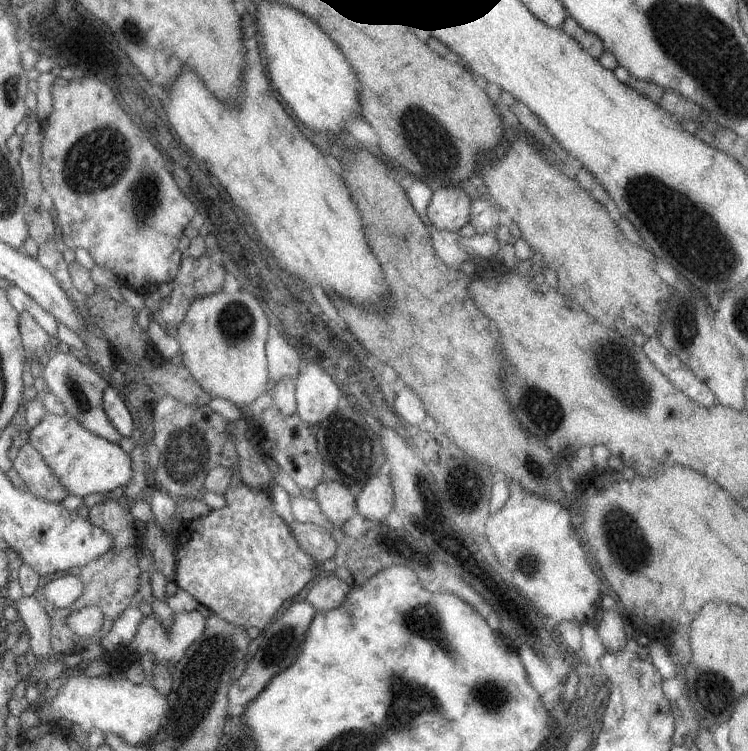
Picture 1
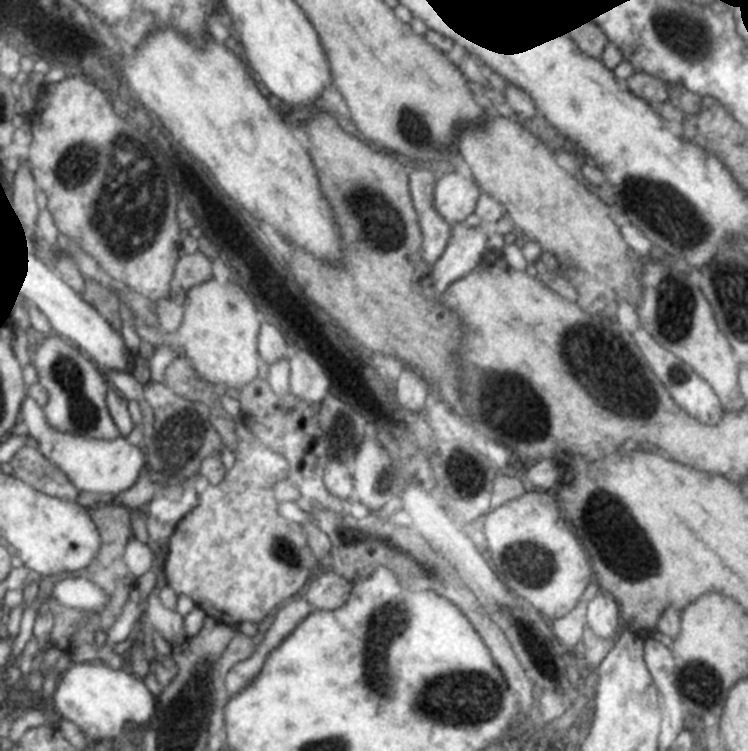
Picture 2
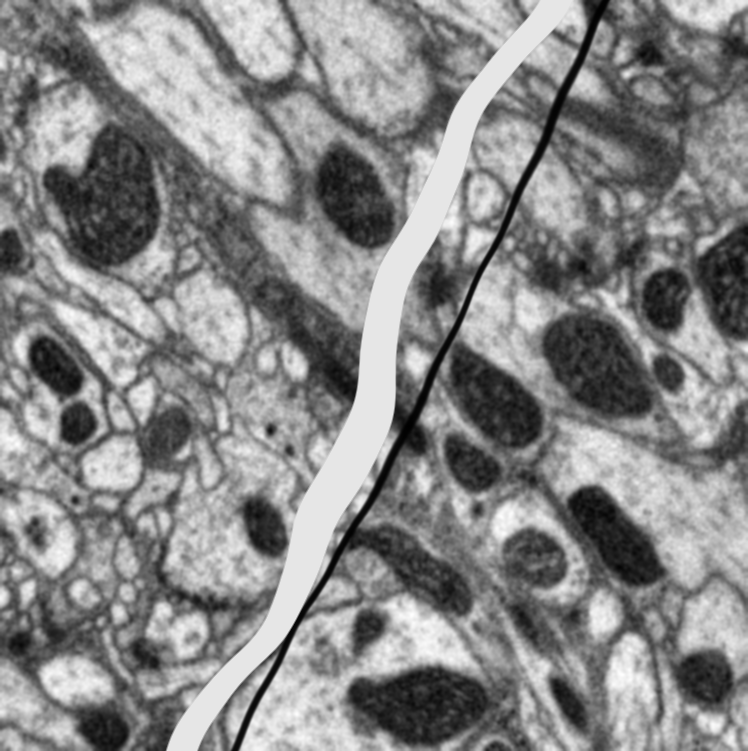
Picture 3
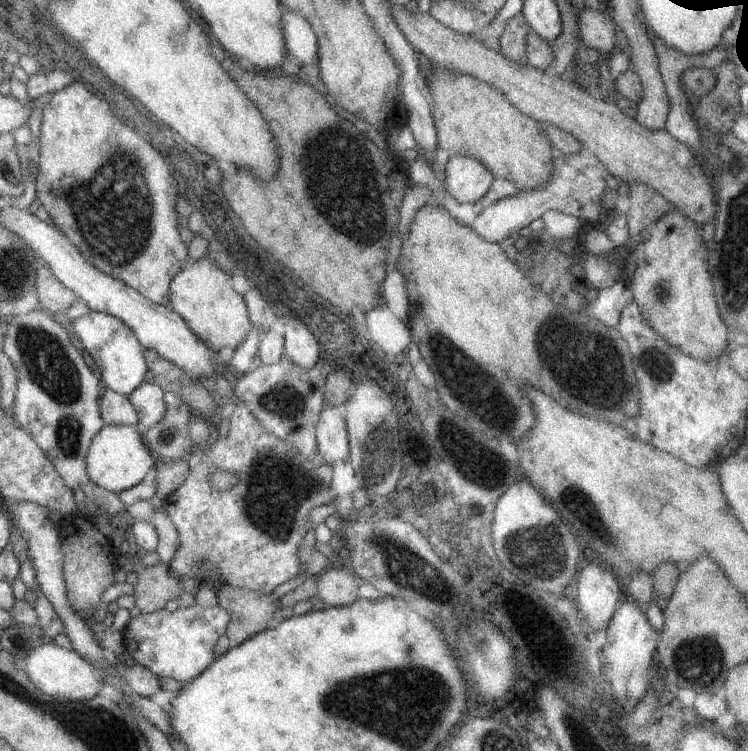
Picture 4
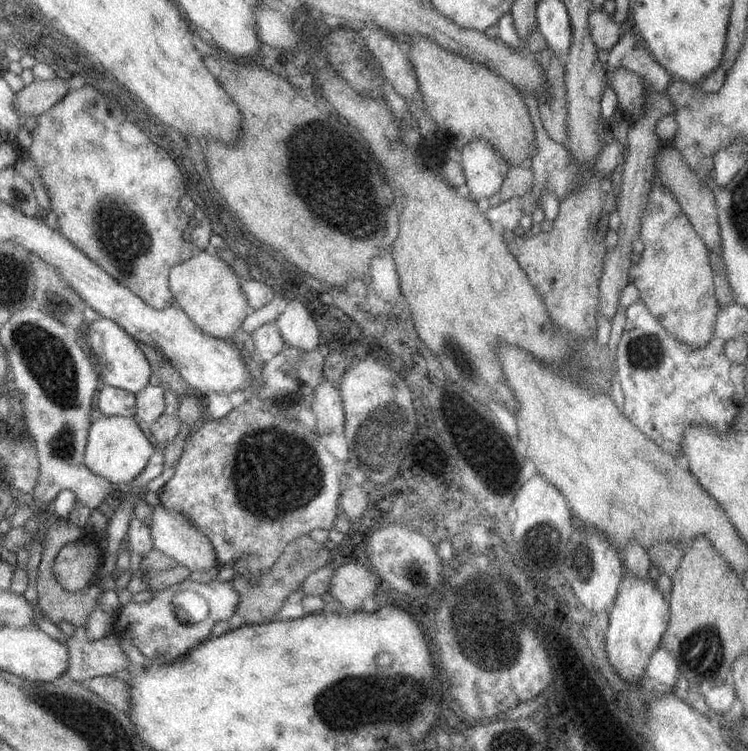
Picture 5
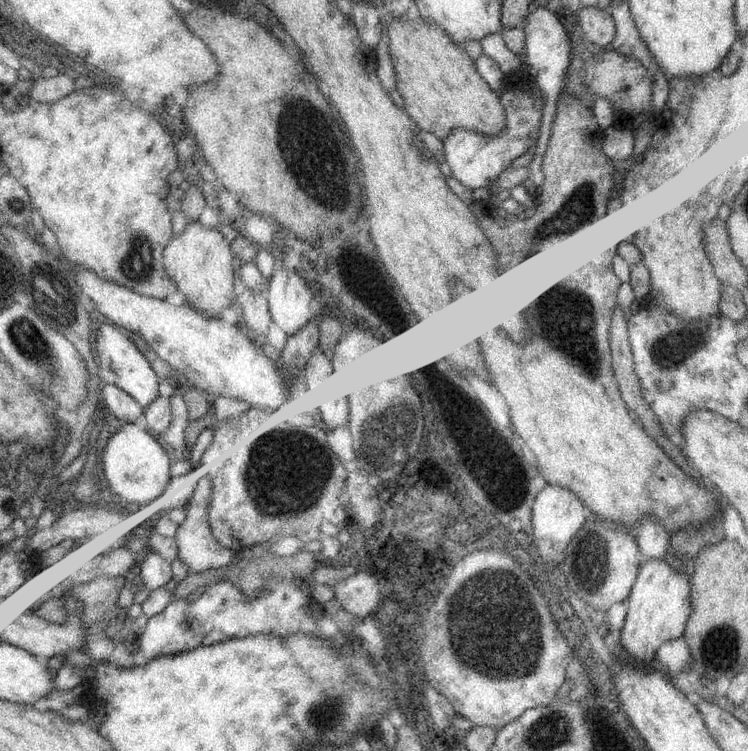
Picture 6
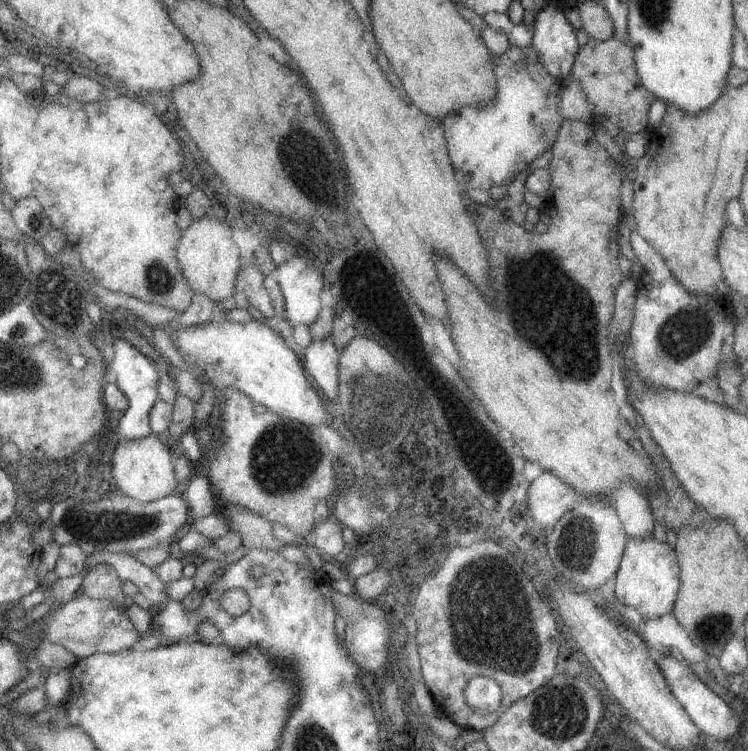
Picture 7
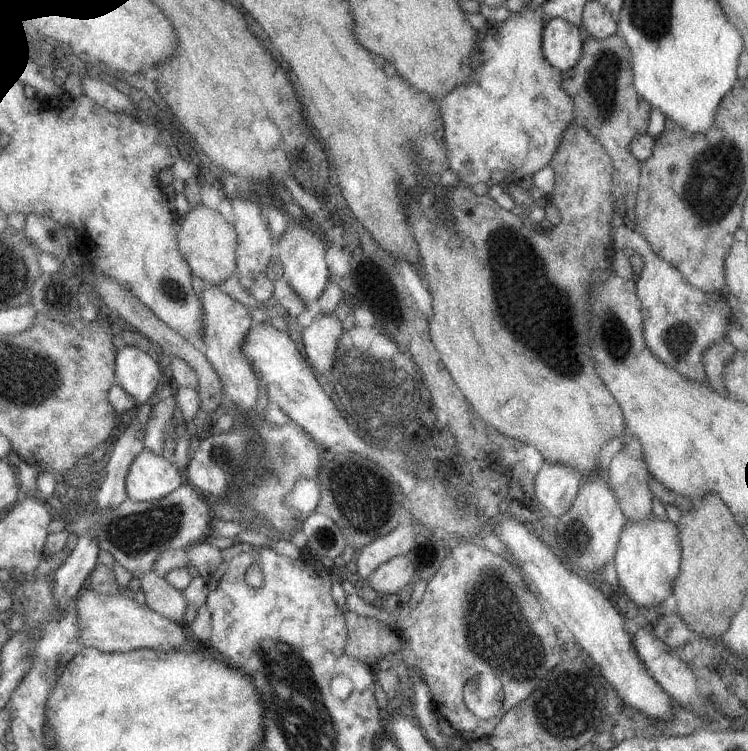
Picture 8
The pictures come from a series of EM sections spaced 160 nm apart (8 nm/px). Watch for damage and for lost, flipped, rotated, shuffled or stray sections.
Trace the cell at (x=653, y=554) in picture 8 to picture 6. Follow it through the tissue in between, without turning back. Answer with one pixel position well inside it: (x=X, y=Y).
(x=658, y=605)

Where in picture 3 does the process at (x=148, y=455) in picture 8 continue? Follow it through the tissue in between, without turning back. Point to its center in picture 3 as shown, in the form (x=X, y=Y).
(x=118, y=464)

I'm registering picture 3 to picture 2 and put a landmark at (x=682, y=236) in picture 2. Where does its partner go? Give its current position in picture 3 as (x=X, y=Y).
(x=683, y=236)

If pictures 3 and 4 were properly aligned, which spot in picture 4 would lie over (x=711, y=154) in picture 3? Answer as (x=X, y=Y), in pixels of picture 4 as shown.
(x=704, y=151)

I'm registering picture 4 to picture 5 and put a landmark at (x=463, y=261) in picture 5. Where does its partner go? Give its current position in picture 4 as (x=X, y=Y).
(x=456, y=265)

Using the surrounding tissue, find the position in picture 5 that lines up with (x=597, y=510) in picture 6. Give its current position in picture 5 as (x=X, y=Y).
(x=582, y=500)

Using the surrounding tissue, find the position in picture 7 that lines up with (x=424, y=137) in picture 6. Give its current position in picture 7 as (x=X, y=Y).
(x=433, y=138)

